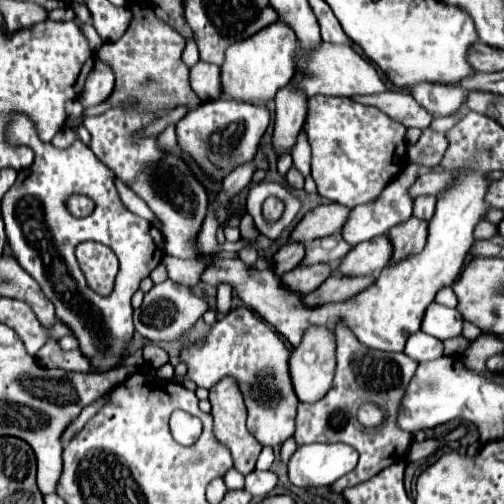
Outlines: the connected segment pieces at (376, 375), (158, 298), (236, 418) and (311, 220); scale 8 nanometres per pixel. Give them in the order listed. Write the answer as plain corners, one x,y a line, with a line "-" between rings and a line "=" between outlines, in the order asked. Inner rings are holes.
337,329
335,337
337,337
337,371
333,387
317,403
311,405
299,403
295,441
297,445
343,441
359,451
357,467
345,477
341,477
341,485
337,485
337,489
343,491
347,487
353,487
375,477
385,467
407,457
413,435
397,425
397,415
407,385
417,369
417,361
409,359
405,353
377,353
375,349
365,349
365,345
361,345
349,333
349,329
-
361,403
375,403
385,413
385,419
379,427
367,429
359,425
357,409
=
167,279
159,285
153,285
153,289
145,293
143,305
133,313
133,323
135,323
135,331
149,341
173,341
179,335
183,335
187,329
191,329
193,323
205,311
209,311
209,303
205,299
195,297
189,287
=
221,379
213,389
209,389
209,401
211,401
211,415
213,415
213,435
219,443
223,443
235,461
235,469
241,475
247,475
255,469
255,461
261,453
261,443
247,431
245,427
245,419
247,419
247,411
245,405
241,401
241,391
237,389
237,383
233,379
=
339,203
319,205
305,213
301,223
291,233
291,239
297,243
309,243
317,237
327,237
333,233
339,233
349,219
351,209

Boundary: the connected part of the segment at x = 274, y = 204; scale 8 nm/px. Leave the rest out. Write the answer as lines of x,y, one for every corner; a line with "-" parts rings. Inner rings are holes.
269,197
269,199
263,203
263,217
265,217
267,223
279,221
281,215
283,215
283,211
285,211
285,205
283,205
283,201
277,199
277,197

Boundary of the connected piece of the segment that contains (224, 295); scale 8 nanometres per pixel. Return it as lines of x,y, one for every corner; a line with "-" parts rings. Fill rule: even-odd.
220,284
217,287
217,312
226,314
231,310
233,289
229,284

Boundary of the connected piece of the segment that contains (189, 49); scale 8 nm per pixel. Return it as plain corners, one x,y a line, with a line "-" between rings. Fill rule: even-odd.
189,41
187,47
185,47
185,51
183,51
183,63
185,63
189,69
199,63
199,51
197,51
197,45
195,45
193,41

